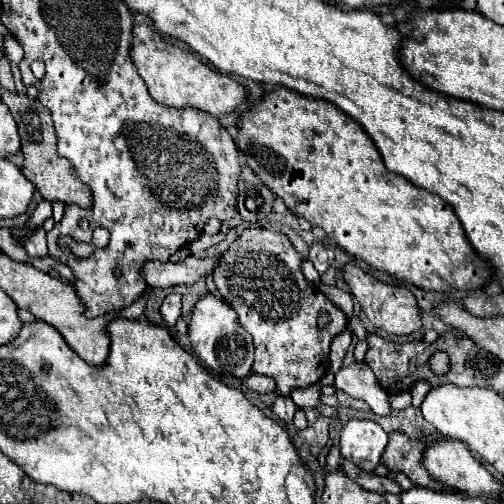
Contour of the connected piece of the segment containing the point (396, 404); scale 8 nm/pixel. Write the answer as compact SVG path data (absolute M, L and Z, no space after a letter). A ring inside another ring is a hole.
M404 391L404 393L394 393L394 395L390 395L390 405L392 405L394 409L406 409L406 407L410 405L410 399L412 399L410 391Z

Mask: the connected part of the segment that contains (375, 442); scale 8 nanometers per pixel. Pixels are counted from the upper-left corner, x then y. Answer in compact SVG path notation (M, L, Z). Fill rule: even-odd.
M350 419L340 433L340 453L364 471L374 471L388 445L386 431L370 419Z

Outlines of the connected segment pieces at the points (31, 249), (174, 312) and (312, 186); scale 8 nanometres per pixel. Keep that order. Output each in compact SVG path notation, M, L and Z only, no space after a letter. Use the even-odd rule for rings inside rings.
M42 227L34 229L28 237L24 237L24 241L20 241L22 247L26 249L26 253L30 257L44 257L48 255L48 249L46 249L46 231Z
M172 293L172 295L168 295L168 297L164 299L164 303L162 303L162 307L160 307L162 319L164 319L164 323L166 323L168 327L174 327L176 321L178 321L178 317L180 317L180 301L182 301L182 297L180 297L178 293Z
M276 87L274 91L266 93L264 99L250 107L248 111L244 111L236 123L236 147L238 151L244 155L244 163L256 173L256 177L262 181L262 185L266 185L276 197L280 197L286 207L296 215L296 217L304 217L312 227L320 227L324 229L324 233L330 237L332 243L336 243L340 249L344 249L348 255L354 255L356 259L372 265L374 269L378 271L384 271L384 273L390 273L402 281L408 281L420 289L428 289L428 291L450 291L450 289L480 289L490 277L492 277L492 271L490 267L476 255L474 249L470 249L470 243L464 235L464 229L456 217L456 213L452 211L452 207L448 203L444 203L442 199L438 199L436 195L428 193L428 191L422 191L418 189L416 185L412 185L408 179L396 175L396 173L390 173L386 167L384 167L384 161L376 149L376 145L372 143L372 139L368 137L368 133L354 121L350 119L348 115L344 115L336 105L328 103L328 101L320 101L320 99L312 99L312 97L302 97L298 93L292 93L290 89L284 89L284 87Z

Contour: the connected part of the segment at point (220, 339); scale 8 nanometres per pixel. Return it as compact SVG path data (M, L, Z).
M214 295L202 297L194 309L188 325L188 339L192 353L198 357L200 365L204 365L214 377L224 379L228 385L240 385L252 369L254 363L254 347L250 333L240 325L236 311L226 305L222 299Z

